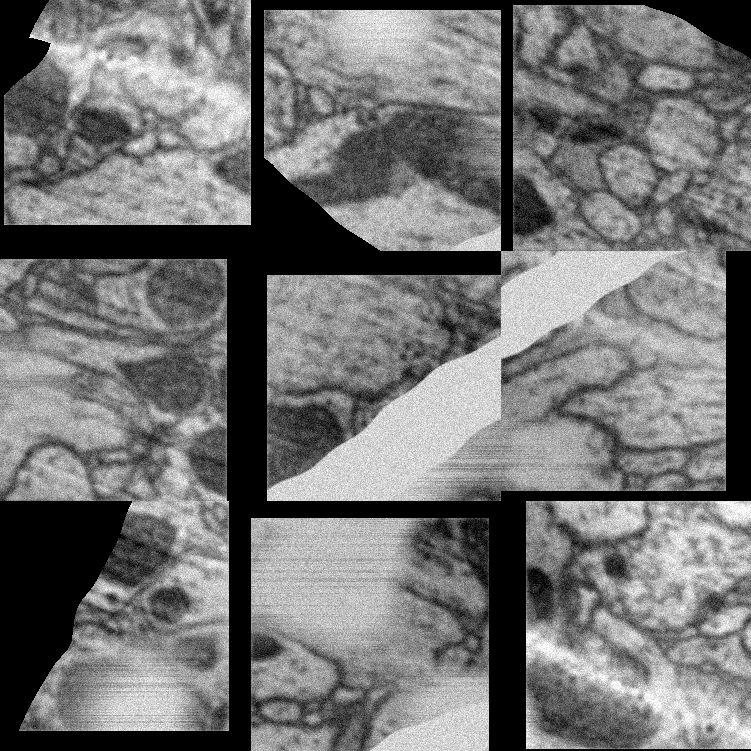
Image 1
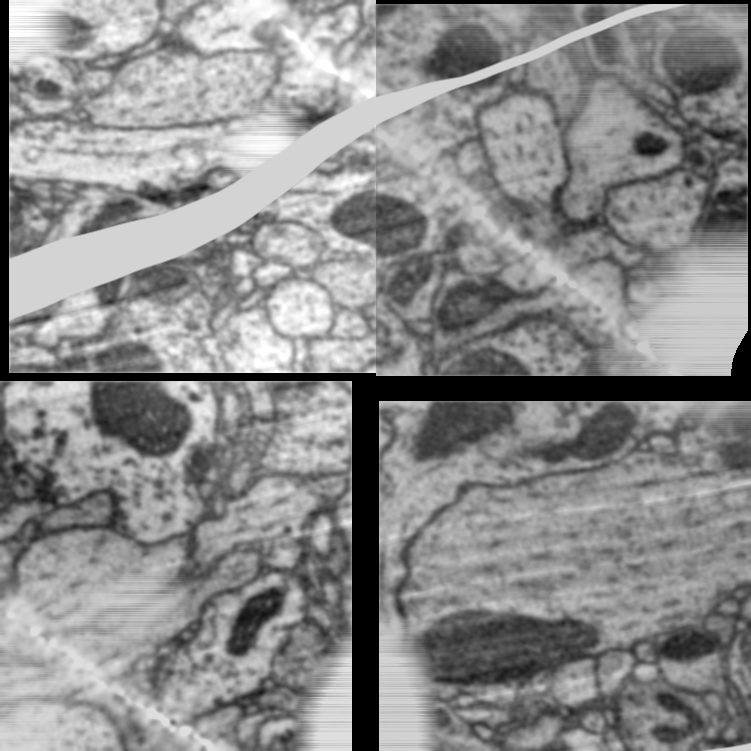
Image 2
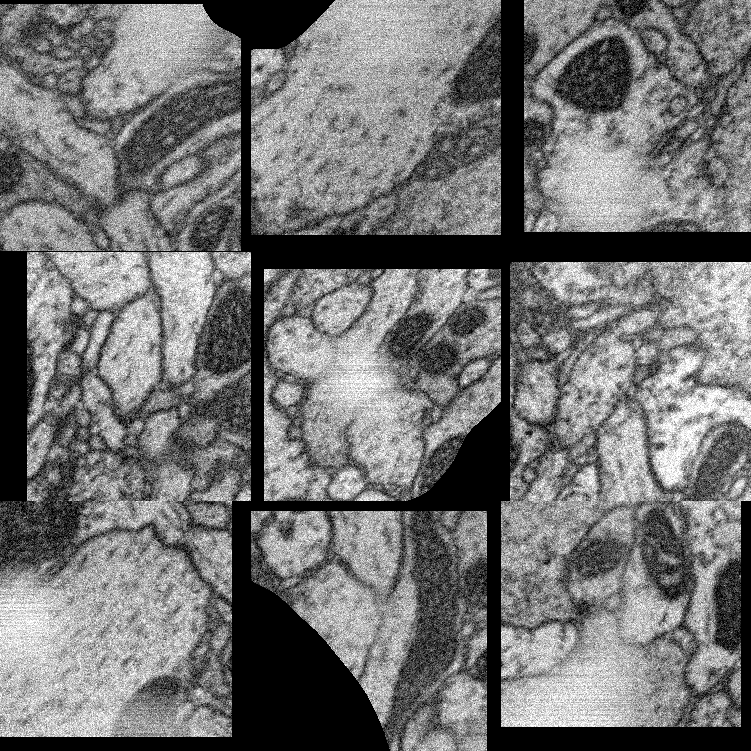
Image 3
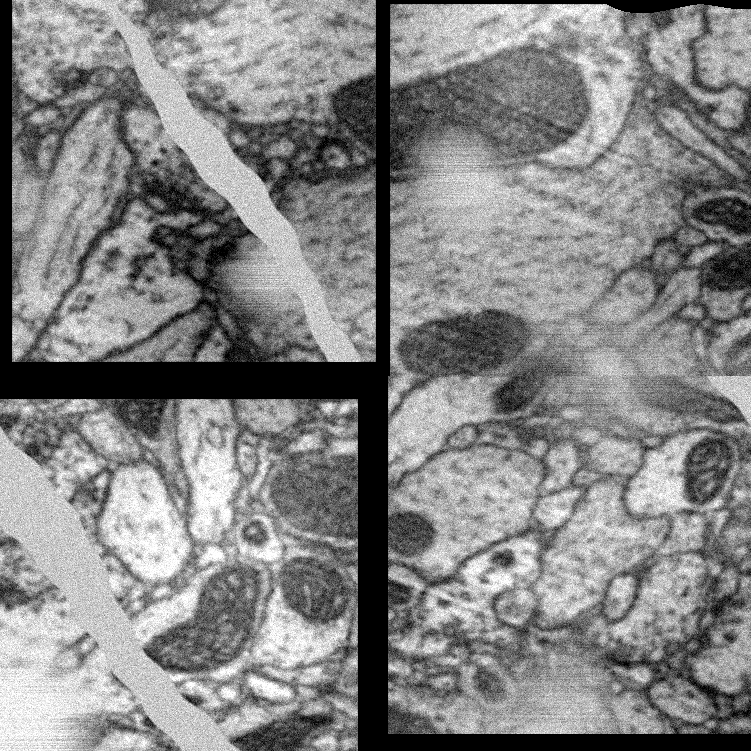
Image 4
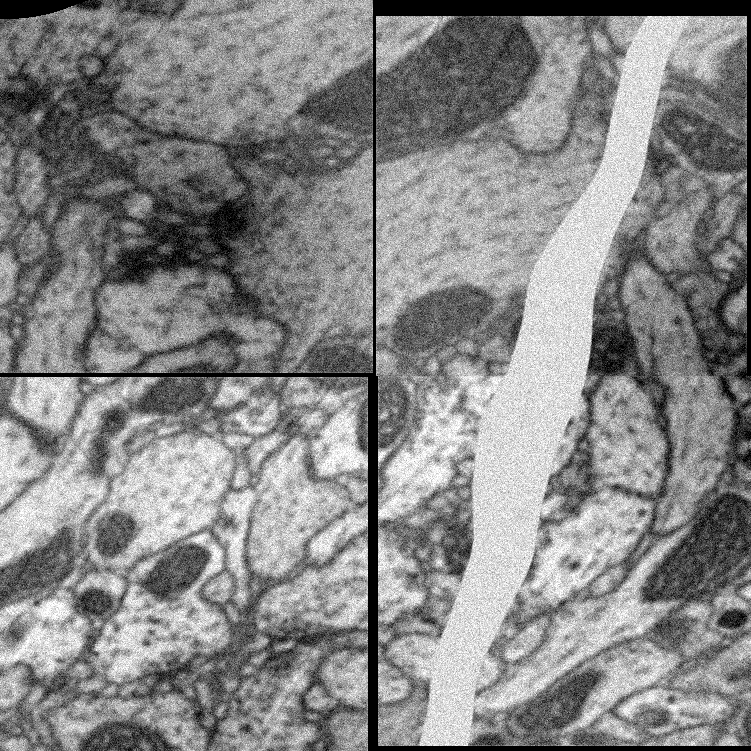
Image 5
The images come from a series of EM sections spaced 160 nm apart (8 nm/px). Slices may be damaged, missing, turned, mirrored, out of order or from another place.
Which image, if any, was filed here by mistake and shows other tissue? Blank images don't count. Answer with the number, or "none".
none

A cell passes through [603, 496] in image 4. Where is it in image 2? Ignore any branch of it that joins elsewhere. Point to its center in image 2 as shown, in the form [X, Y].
[177, 89]

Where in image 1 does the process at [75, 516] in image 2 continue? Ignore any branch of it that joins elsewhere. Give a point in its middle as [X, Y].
[643, 462]

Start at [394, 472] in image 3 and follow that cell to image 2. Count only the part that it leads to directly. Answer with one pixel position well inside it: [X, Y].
[261, 359]

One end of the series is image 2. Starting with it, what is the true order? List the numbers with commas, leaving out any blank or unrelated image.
2, 1, 4, 5, 3

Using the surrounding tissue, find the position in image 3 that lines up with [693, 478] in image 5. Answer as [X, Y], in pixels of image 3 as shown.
[186, 269]

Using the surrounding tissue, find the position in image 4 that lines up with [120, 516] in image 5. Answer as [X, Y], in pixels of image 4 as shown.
[419, 511]

